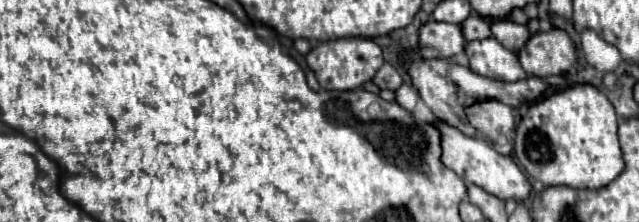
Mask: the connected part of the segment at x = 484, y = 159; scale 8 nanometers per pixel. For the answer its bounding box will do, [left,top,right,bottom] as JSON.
[436,121,546,203]

